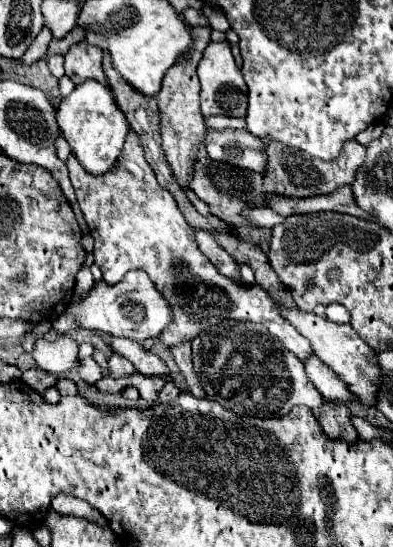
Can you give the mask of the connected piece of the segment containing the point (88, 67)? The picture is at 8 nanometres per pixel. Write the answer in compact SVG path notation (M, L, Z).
M86 40L70 46L70 50L64 56L64 68L66 76L70 76L74 84L82 84L88 78L108 84L102 72L102 50L88 44Z

